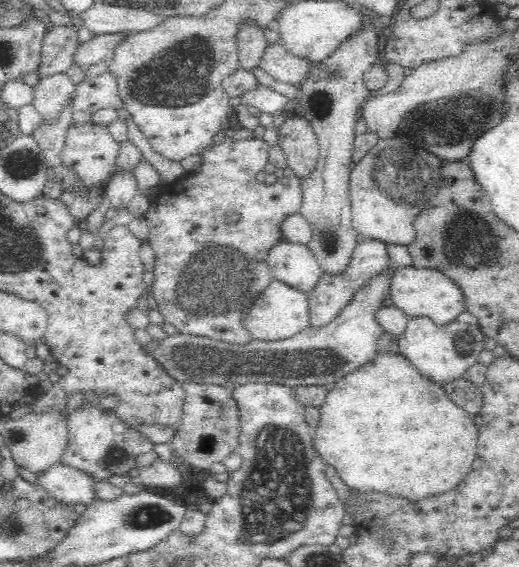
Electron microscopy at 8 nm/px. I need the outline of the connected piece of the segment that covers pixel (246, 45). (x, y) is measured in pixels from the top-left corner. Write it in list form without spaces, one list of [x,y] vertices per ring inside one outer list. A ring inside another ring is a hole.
[[[246,25],[237,37],[237,53],[239,55],[239,69],[251,71],[259,66],[264,55],[267,41],[265,35],[254,25]]]

